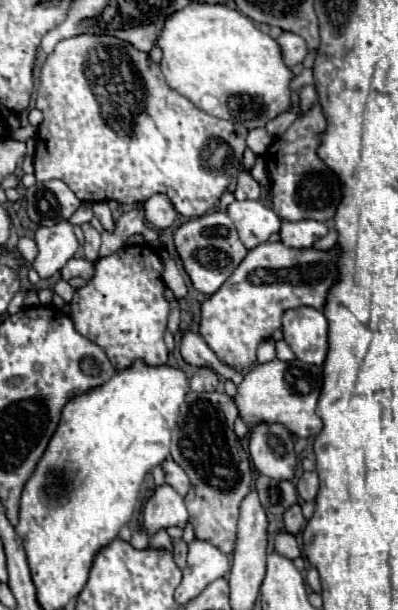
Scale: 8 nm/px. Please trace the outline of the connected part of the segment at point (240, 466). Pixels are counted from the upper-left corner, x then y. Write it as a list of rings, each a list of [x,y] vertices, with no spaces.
[[[189,392],[181,406],[181,416],[177,420],[179,432],[173,432],[173,440],[171,440],[171,456],[187,472],[191,480],[191,488],[195,492],[195,496],[185,502],[191,516],[191,526],[195,530],[195,538],[215,544],[223,554],[231,554],[235,548],[239,504],[253,486],[249,458],[245,450],[243,454],[239,454],[241,442],[237,442],[237,436],[233,432],[235,418],[237,418],[237,408],[233,404],[233,398],[227,396],[225,392]]]

